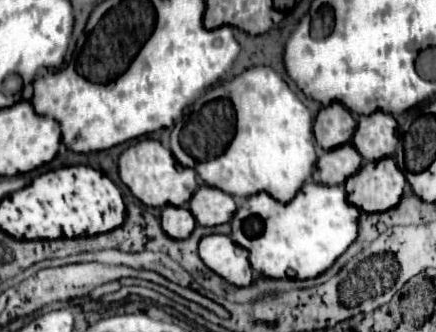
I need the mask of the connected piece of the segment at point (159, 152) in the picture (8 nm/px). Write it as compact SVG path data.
M144 139L136 145L128 147L118 161L120 167L120 179L122 183L132 191L134 197L138 197L148 207L166 207L176 205L182 207L190 201L192 193L196 191L196 173L194 169L182 167L160 141Z

